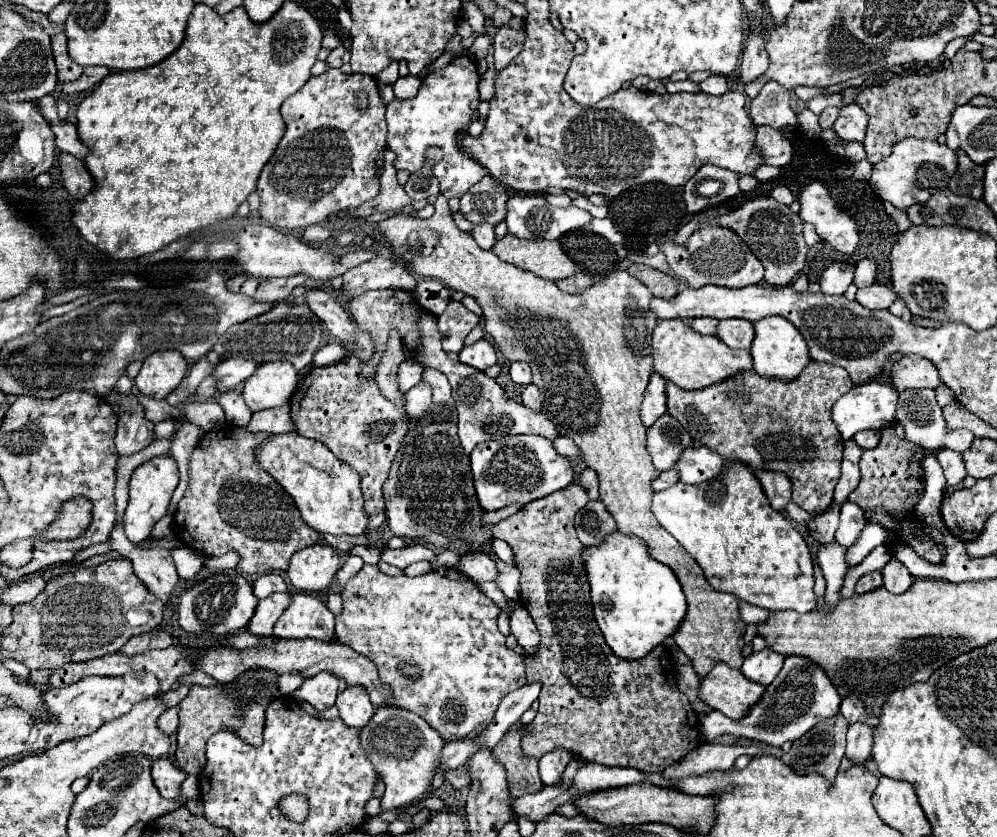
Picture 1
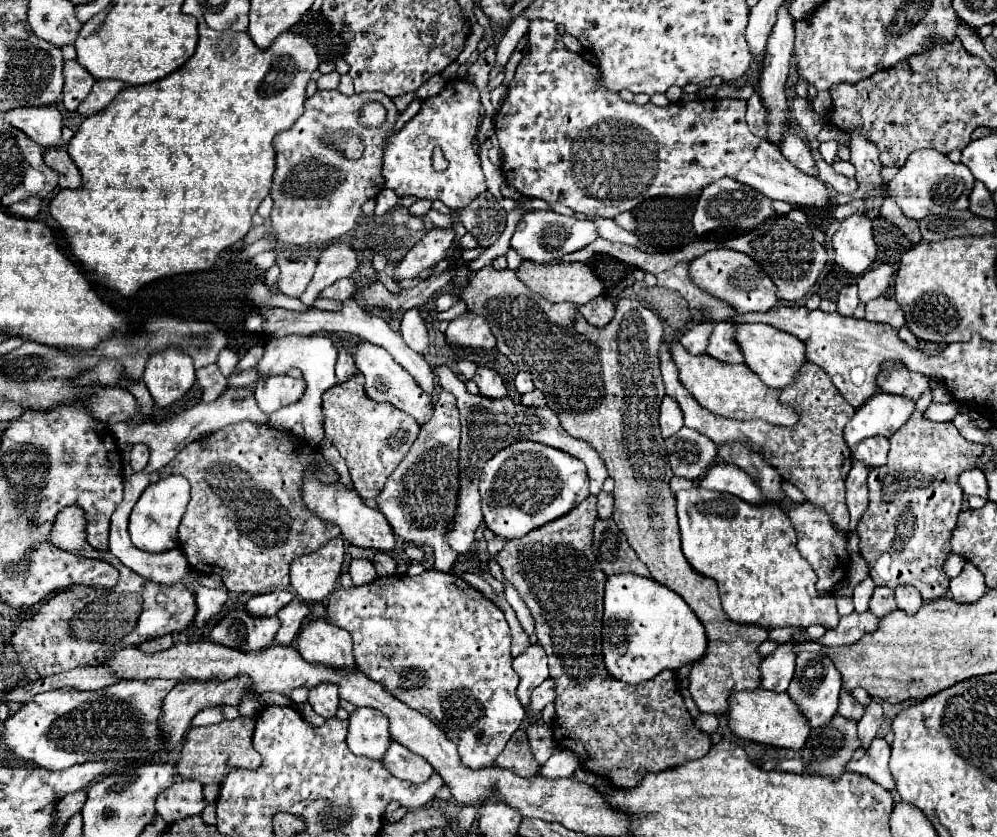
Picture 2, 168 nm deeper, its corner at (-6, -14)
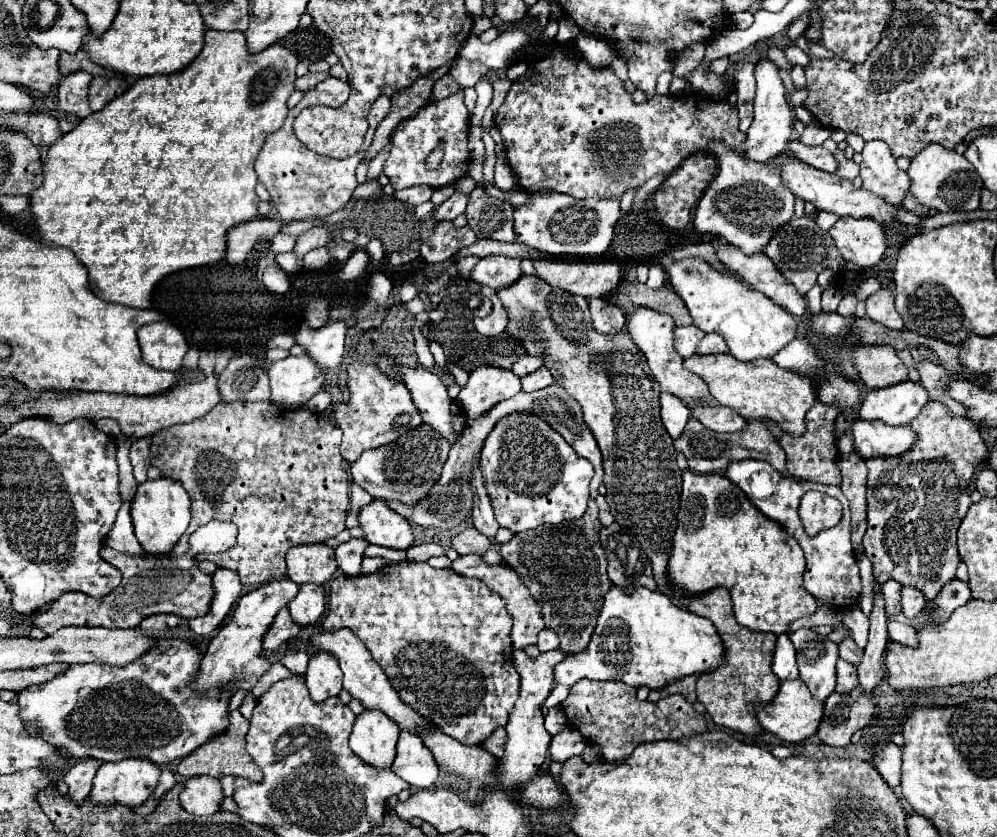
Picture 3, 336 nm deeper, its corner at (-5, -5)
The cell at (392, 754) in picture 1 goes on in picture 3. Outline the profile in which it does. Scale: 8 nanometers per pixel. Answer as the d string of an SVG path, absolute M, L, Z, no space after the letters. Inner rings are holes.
M401 731L399 735L397 757L391 765L391 771L417 789L429 789L439 779L439 767L431 751L417 735L409 731Z

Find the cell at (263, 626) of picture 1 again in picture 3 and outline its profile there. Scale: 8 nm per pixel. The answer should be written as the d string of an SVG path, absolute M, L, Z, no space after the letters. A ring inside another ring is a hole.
M301 585L287 609L297 625L313 625L325 611L325 589L319 585Z

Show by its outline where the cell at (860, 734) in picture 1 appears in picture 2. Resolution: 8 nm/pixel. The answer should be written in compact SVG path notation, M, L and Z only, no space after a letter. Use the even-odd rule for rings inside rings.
M872 698L872 702L864 708L864 716L858 722L858 738L862 740L864 748L870 746L880 724L882 724L882 704L880 704L880 700Z

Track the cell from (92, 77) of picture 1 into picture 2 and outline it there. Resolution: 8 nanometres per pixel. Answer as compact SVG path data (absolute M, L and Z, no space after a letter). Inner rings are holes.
M96 80L92 86L92 92L80 104L78 112L82 116L94 116L94 114L102 112L116 98L116 94L124 88L126 88L126 84L118 82L118 80Z

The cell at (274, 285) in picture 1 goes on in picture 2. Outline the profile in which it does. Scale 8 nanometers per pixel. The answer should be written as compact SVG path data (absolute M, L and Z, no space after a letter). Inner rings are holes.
M300 252L300 256L296 260L286 260L284 256L280 256L276 260L276 264L280 268L280 276L276 282L278 292L298 298L306 290L310 278L314 274L316 258L308 252Z

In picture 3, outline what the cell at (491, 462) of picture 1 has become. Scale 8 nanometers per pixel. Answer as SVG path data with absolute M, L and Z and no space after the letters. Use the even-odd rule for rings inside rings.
M513 413L501 419L485 441L479 465L485 477L485 489L491 499L497 523L511 529L513 533L521 533L543 523L557 525L567 519L577 519L587 509L593 465L587 459L579 457L575 449L539 417L533 417L529 413Z

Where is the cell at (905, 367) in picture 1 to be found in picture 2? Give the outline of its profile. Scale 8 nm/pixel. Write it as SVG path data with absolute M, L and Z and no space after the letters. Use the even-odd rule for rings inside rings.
M892 368L892 370L880 370L876 376L876 384L882 392L918 400L918 396L930 386L930 380L924 374L910 372L908 368Z

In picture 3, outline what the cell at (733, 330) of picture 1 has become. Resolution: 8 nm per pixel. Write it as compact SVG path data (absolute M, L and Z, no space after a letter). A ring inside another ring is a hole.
M707 333L699 347L697 347L697 353L701 355L709 355L709 353L727 353L727 345L725 345L725 339L721 339L717 333Z

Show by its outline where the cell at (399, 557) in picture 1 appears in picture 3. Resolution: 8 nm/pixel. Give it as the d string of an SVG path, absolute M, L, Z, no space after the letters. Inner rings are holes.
M351 539L335 549L335 559L345 575L357 576L361 574L361 562L367 545L369 543L365 539Z

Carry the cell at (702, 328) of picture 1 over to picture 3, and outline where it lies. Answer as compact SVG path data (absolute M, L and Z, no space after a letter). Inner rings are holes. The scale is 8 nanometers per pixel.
M695 325L689 327L675 327L675 349L681 357L689 357L695 353L699 341L703 339L705 333L701 333L701 329L697 329Z

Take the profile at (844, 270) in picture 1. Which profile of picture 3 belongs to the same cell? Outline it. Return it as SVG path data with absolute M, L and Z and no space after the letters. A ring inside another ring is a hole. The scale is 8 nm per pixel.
M849 293L849 295L845 295L845 297L841 299L841 303L839 303L839 307L837 307L837 313L843 315L843 317L855 315L855 305L857 305L857 297L855 297L853 293Z

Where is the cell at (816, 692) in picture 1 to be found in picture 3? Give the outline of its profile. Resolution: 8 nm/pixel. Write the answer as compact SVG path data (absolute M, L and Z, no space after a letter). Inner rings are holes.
M799 629L791 633L791 641L797 649L799 679L809 687L817 701L825 701L837 685L837 645L827 637L819 637L811 629Z

